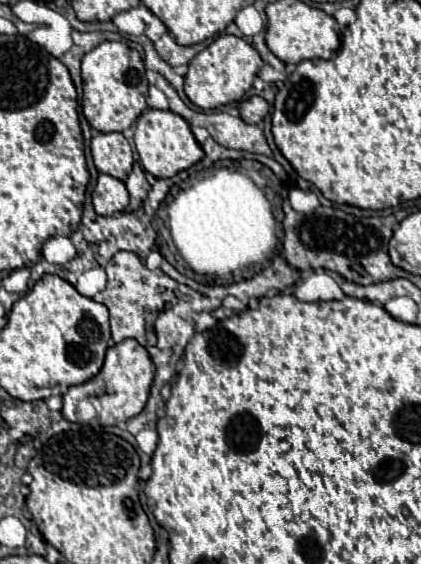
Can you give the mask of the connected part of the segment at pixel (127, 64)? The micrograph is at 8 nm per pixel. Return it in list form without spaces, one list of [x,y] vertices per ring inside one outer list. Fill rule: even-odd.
[[[104,41],[96,49],[92,49],[92,53],[86,53],[82,61],[82,79],[82,111],[96,131],[124,131],[148,107],[148,79],[144,73],[144,63],[138,51],[130,49],[124,41]]]

